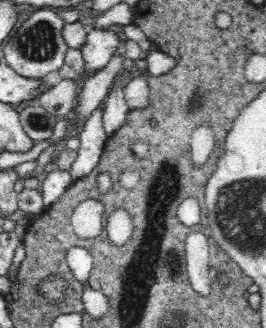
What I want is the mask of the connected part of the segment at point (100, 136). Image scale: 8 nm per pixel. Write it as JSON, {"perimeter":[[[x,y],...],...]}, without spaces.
{"perimeter":[[[95,109],[83,124],[81,132],[77,132],[76,135],[79,137],[80,147],[76,161],[70,170],[72,183],[83,180],[100,161],[104,144],[109,136],[102,123],[102,111]]]}

